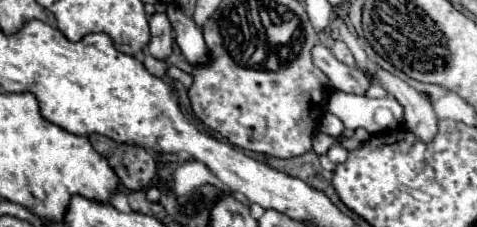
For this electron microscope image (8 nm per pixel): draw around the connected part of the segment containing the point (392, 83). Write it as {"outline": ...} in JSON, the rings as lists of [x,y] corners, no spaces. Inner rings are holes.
{"outline":[[[379,69],[377,81],[387,89],[391,97],[395,97],[403,105],[405,113],[405,127],[413,131],[421,141],[431,141],[437,133],[437,115],[431,107],[431,101],[427,95],[415,91],[405,81],[401,81],[397,75]]]}

